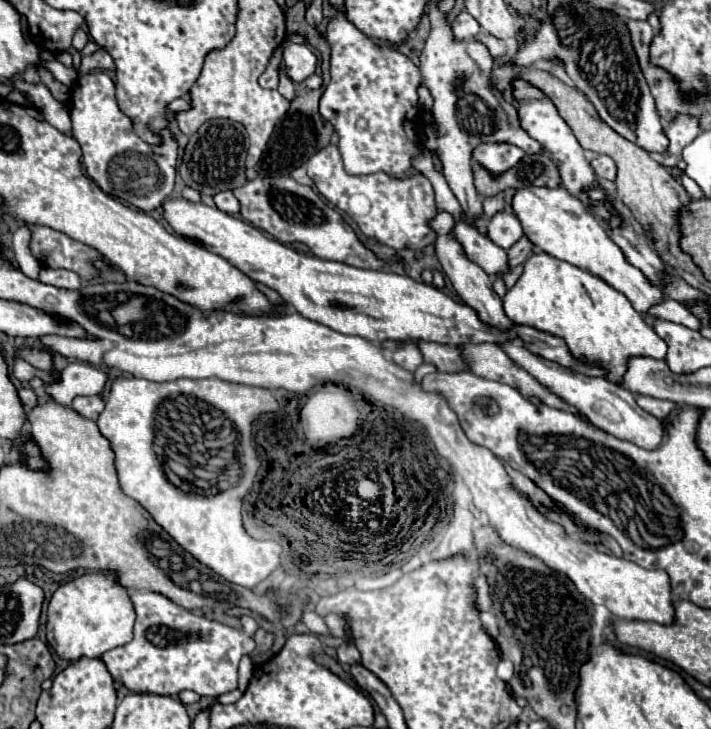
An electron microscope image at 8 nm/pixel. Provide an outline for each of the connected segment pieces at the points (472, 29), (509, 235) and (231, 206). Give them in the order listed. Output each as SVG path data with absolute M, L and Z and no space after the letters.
M461 12L453 22L451 22L451 32L455 40L471 40L479 32L479 22L469 14Z
M499 212L487 222L487 234L491 242L509 250L523 236L523 228L513 212Z
M231 190L215 194L215 196L213 196L213 200L215 200L215 206L217 206L219 210L223 210L223 212L235 214L235 212L239 210L239 202L237 202L237 198L233 196L233 192L231 192Z

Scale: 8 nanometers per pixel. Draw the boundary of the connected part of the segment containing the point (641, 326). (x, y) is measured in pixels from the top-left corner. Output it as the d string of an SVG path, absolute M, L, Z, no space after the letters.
M535 252L525 260L523 274L519 276L517 284L503 298L503 308L511 322L529 324L537 330L549 332L553 336L561 336L561 338L565 338L569 350L575 356L587 356L589 360L601 362L605 368L609 368L609 374L611 374L611 376L607 376L609 382L621 380L621 376L627 368L629 356L665 358L665 354L667 354L667 344L655 334L653 326L645 324L645 320L635 312L633 304L629 302L629 298L625 294L611 288L599 276L595 276L583 268L577 268L569 262L557 260L557 258L549 256L547 252Z

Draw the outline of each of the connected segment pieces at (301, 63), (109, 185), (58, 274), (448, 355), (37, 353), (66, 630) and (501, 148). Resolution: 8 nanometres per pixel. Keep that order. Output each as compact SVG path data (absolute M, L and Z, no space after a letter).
M285 44L283 48L283 62L285 72L293 82L305 82L311 74L315 74L317 56L311 52L309 46L301 44Z
M97 70L79 76L69 102L69 114L73 120L73 138L83 150L85 174L109 196L125 198L127 204L153 212L171 196L175 186L175 160L177 160L177 140L171 130L159 130L159 144L147 144L139 134L135 134L133 120L123 114L115 100L113 80Z
M41 268L39 280L43 280L45 284L53 284L57 288L67 288L67 290L77 290L81 288L81 278L79 274L71 272L71 270L63 270L63 268Z
M417 342L423 362L433 364L439 372L465 372L469 370L467 362L463 360L463 350L459 346L445 346L435 342Z
M21 348L21 358L27 360L29 364L33 364L35 368L41 368L41 370L51 370L51 354L49 352L41 352L41 350L27 350L27 348Z
M87 572L61 584L47 610L47 642L59 658L77 660L79 656L101 658L107 650L123 646L133 636L135 608L125 586L119 584L117 572Z
M493 142L493 144L479 144L473 150L473 160L479 162L491 176L501 176L509 168L513 168L525 152L513 144L505 142Z

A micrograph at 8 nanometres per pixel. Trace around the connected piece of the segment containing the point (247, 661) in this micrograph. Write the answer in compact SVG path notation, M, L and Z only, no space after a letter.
M243 656L241 664L239 664L239 690L241 690L241 692L245 692L245 690L247 690L249 680L251 680L251 674L253 674L251 658L249 658L249 656Z

